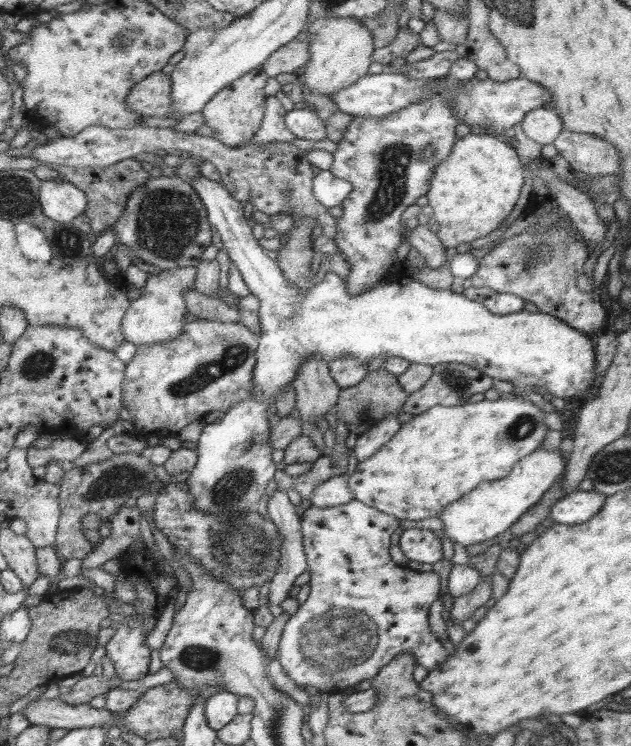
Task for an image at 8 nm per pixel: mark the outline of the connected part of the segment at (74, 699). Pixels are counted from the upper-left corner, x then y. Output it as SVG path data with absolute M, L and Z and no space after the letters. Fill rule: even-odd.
M103 675L82 676L80 681L70 687L70 691L67 694L60 693L58 698L61 702L72 704L72 706L86 704L92 698L96 698L96 696L100 696L100 694L105 694L110 689L116 688L115 681L119 681L119 679L104 678Z

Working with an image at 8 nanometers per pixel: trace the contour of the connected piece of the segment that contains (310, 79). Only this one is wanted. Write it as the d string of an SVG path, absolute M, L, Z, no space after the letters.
M354 17L318 18L308 28L306 43L310 51L310 60L302 67L299 74L303 84L306 84L310 92L316 96L330 98L338 90L352 86L358 78L368 74L370 70L368 66L373 62L374 38L370 30Z

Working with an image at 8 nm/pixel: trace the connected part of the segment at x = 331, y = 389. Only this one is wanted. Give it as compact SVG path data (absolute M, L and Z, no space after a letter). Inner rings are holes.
M318 354L306 356L306 362L302 362L292 380L296 413L308 424L317 424L318 418L334 413L338 404L341 389L330 376L328 364Z

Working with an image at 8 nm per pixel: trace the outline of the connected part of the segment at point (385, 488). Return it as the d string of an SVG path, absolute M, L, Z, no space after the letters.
M469 400L460 406L442 406L436 405L432 408L417 414L410 420L410 422L404 423L398 432L392 436L392 438L386 442L376 454L366 458L362 462L358 462L357 467L354 471L348 472L348 487L352 493L354 493L354 499L359 500L366 504L366 506L374 507L375 509L381 510L386 514L395 516L401 520L424 520L424 518L432 518L440 516L442 513L442 507L446 507L446 504L454 502L464 494L464 492L470 492L472 488L476 488L480 484L480 478L482 480L496 480L496 478L506 478L512 470L512 466L525 457L526 454L532 454L534 450L542 448L542 442L548 434L548 426L544 423L546 420L545 412L540 409L537 405L534 405L531 401L526 400Z

